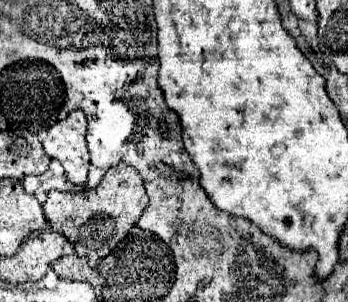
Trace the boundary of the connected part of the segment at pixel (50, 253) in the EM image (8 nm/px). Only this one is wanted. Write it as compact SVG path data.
M39 231L23 239L19 247L19 267L29 267L29 277L41 279L49 265L63 255L65 235L55 231Z

